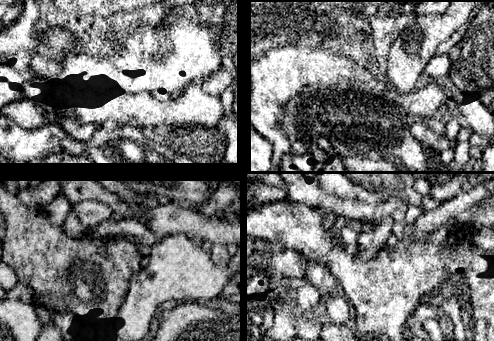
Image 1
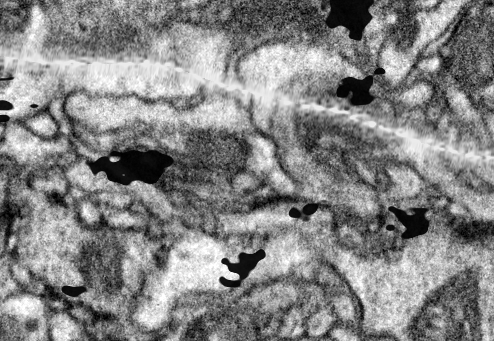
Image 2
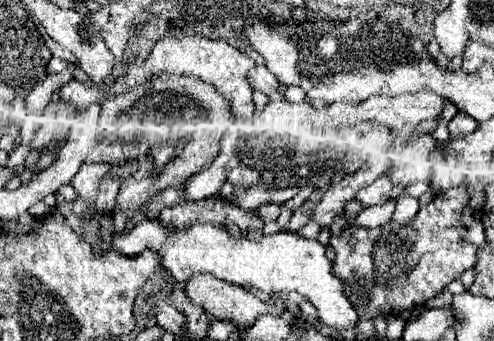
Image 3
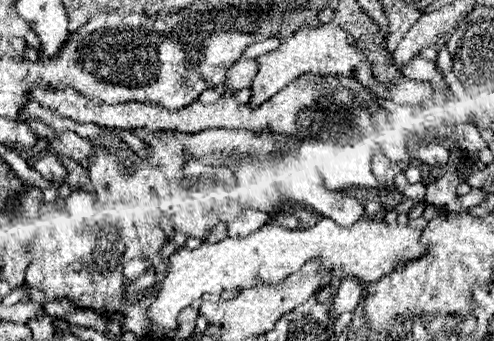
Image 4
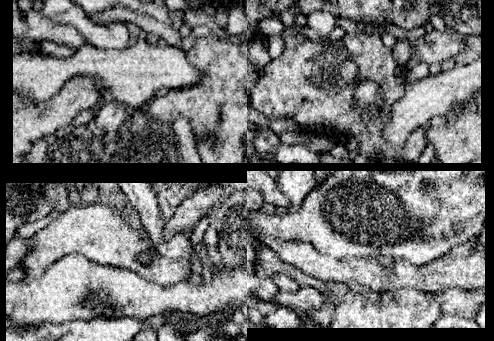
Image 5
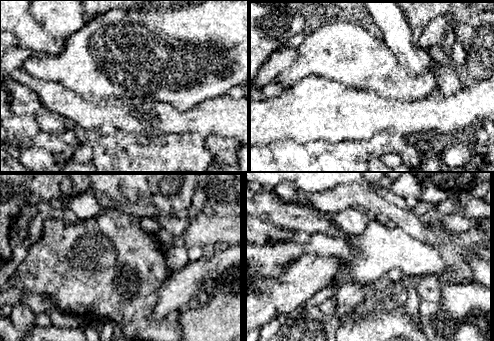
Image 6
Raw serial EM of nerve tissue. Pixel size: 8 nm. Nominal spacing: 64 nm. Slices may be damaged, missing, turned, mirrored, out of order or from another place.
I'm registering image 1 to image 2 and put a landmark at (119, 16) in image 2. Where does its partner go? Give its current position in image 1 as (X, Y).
(114, 9)

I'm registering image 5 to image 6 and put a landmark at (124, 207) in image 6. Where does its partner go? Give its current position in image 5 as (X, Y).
(366, 24)

